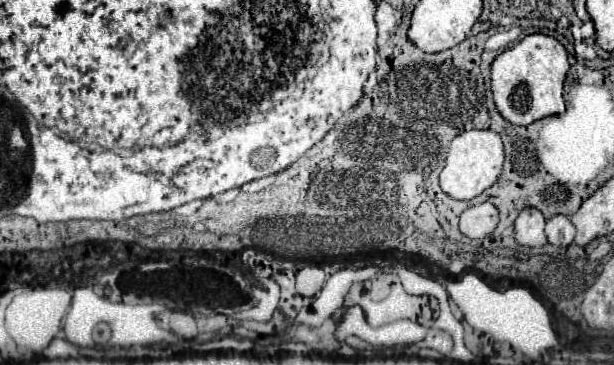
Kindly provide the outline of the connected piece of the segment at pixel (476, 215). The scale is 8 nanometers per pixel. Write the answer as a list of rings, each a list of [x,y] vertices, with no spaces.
[[[486,201],[466,209],[460,215],[460,231],[470,239],[480,239],[490,235],[496,229],[498,221],[500,221],[500,215],[496,205]]]

